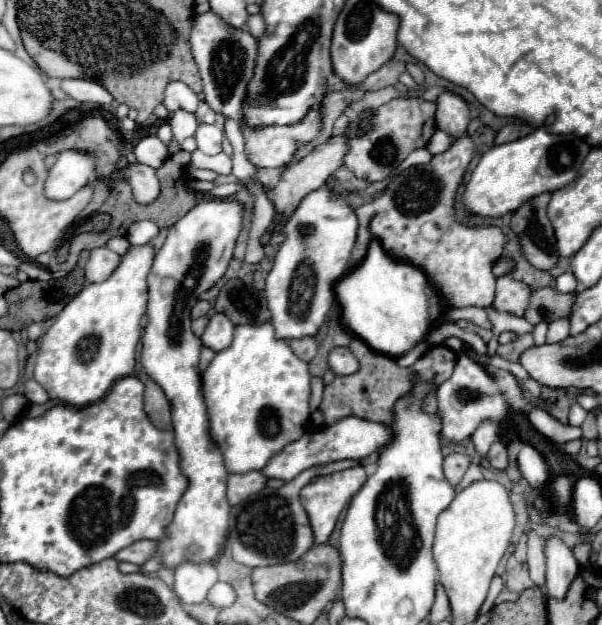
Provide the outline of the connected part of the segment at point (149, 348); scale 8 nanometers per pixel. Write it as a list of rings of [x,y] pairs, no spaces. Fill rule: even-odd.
[[[232,198],[224,200],[204,200],[198,202],[184,218],[180,218],[174,226],[168,230],[168,238],[164,246],[158,250],[150,276],[148,276],[148,326],[142,336],[142,352],[140,352],[140,364],[144,372],[166,392],[166,398],[170,400],[172,408],[172,426],[174,426],[174,444],[180,454],[180,470],[188,478],[188,488],[184,496],[178,502],[174,520],[166,528],[164,540],[160,540],[160,548],[156,556],[162,560],[166,568],[176,568],[178,564],[190,560],[190,562],[212,562],[228,534],[228,516],[230,516],[230,504],[226,500],[226,478],[228,472],[224,468],[222,454],[218,446],[214,444],[210,432],[208,432],[208,412],[206,412],[206,402],[202,396],[202,382],[200,382],[200,372],[196,368],[198,358],[200,358],[200,348],[202,340],[192,334],[190,330],[190,308],[196,304],[198,296],[204,294],[208,288],[212,288],[222,274],[228,268],[228,262],[232,260],[234,244],[236,238],[242,230],[242,216],[244,216],[244,204]]]

